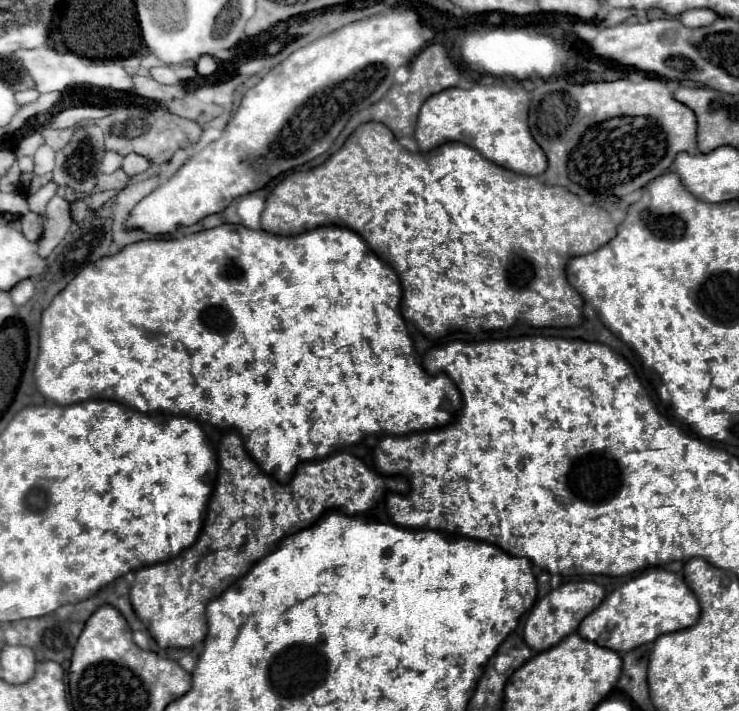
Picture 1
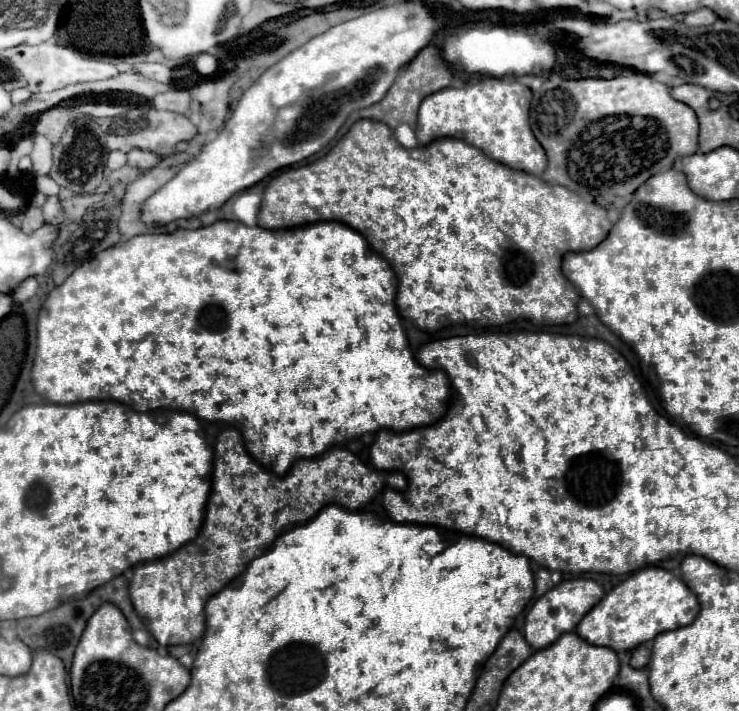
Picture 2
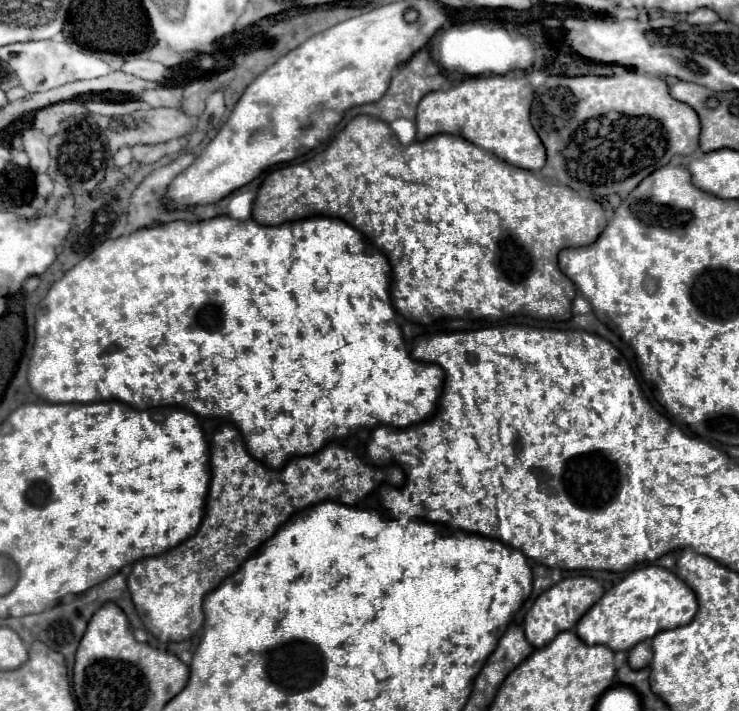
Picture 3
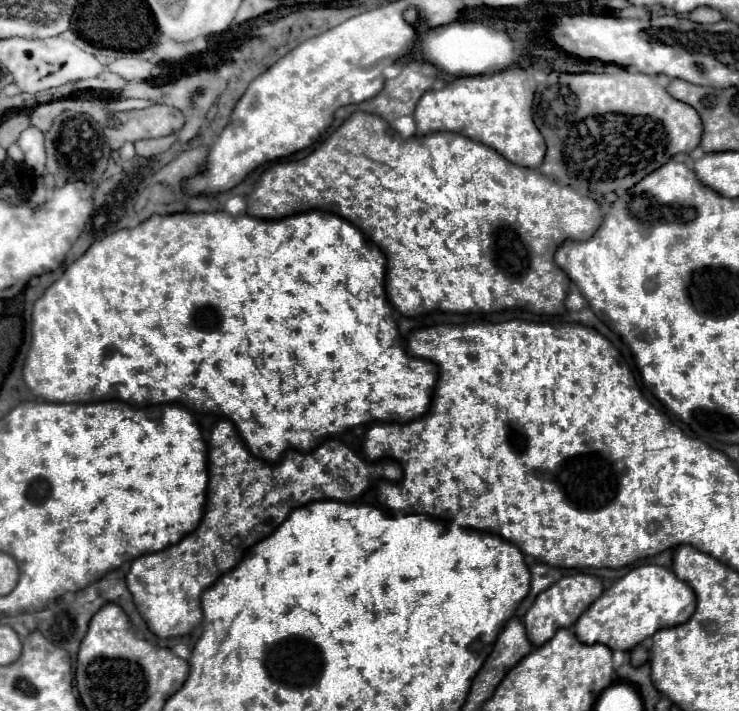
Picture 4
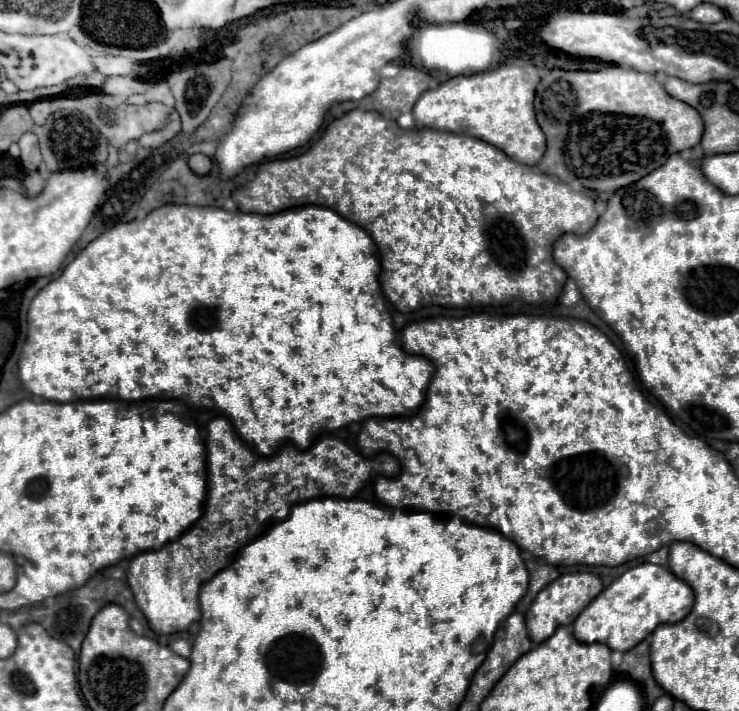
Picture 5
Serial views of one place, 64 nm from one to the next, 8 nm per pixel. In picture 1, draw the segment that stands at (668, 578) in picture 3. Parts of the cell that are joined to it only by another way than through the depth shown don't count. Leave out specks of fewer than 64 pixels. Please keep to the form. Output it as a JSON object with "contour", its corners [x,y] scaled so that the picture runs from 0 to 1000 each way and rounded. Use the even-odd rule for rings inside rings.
{"contour":[[[880,799],[855,816],[836,824],[804,861],[798,861],[782,880],[782,892],[804,906],[834,917],[850,917],[877,903],[885,903],[893,892],[926,886],[947,869],[947,850],[926,813],[899,799]]]}

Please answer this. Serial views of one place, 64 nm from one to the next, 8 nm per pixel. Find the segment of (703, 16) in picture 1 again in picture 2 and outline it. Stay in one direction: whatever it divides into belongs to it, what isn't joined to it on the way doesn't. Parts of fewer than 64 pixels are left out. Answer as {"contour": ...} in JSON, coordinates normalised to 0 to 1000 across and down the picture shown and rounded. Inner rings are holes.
{"contour":[[[947,11],[942,17],[931,17],[926,23],[926,31],[928,34],[936,34],[936,37],[955,37],[955,34],[966,34],[972,28],[972,23],[961,14],[961,11]]]}

